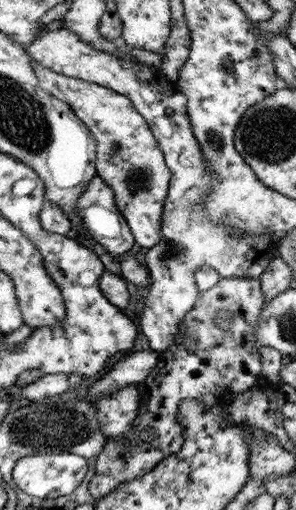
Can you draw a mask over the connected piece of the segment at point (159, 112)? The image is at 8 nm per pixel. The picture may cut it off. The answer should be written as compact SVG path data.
M66 26L57 31L42 33L28 49L43 68L126 95L147 119L160 143L165 162L172 171L172 182L164 206L163 237L144 256L151 283L148 286L150 291L145 312L140 314L140 326L142 334L148 337L151 351L167 351L177 340L181 322L190 313L192 305L196 304L196 297L199 295L196 275L202 266L214 268L222 278L258 279L275 257L278 245L266 233L241 233L233 227L211 221L211 216L203 204L216 179L214 170L209 169L201 145L193 133L188 96L177 83L166 78L161 67L139 65L128 53L121 57L104 53L94 45L84 42L78 33Z

